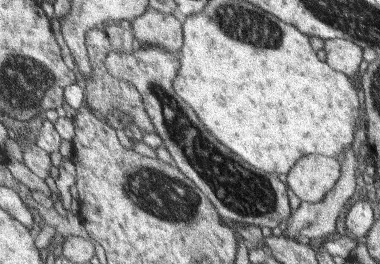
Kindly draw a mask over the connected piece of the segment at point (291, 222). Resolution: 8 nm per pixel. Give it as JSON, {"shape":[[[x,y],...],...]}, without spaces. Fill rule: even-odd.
{"shape":[[[352,149],[344,150],[344,154],[341,155],[341,159],[339,160],[339,165],[341,166],[341,174],[339,175],[339,179],[337,179],[335,187],[333,187],[331,193],[329,193],[320,203],[300,203],[299,207],[293,211],[291,218],[288,220],[288,227],[285,232],[286,236],[292,239],[300,236],[309,239],[328,239],[336,234],[337,229],[335,228],[335,225],[338,213],[342,211],[346,199],[353,195],[353,193],[356,193],[358,184],[361,182],[359,173],[356,170],[356,157],[354,156]]]}

